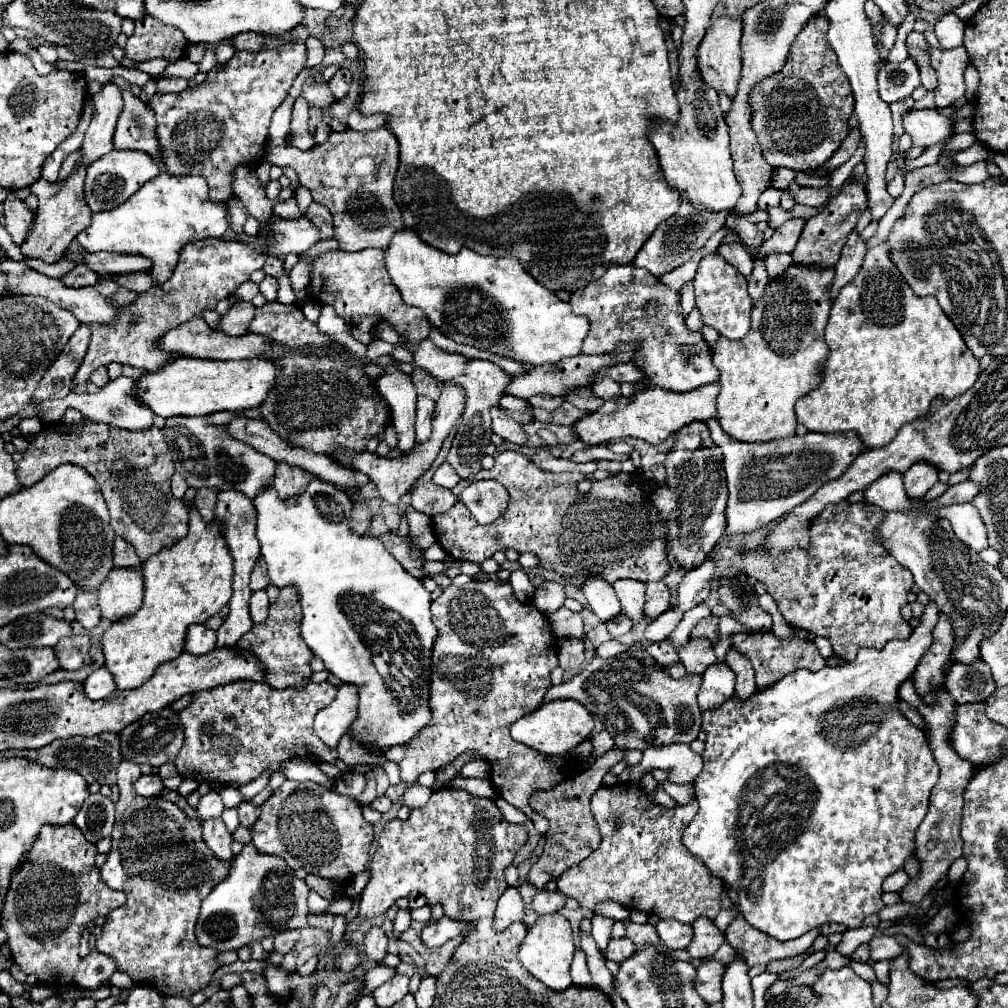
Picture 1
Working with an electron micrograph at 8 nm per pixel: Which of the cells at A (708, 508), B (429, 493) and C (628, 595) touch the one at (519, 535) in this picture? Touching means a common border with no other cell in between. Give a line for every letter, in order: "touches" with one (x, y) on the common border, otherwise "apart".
A: touches (665, 523)
B: touches (445, 511)
C: touches (630, 578)

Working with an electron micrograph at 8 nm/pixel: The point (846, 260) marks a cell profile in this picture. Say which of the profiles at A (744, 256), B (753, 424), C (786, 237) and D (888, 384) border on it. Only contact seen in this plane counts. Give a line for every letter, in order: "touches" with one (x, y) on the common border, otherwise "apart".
A: apart
B: touches (831, 283)
C: apart
D: touches (854, 277)

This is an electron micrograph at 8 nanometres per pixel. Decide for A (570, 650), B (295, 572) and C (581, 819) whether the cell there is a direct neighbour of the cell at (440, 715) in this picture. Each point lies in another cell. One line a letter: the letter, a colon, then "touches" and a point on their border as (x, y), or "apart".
A: touches (557, 656)
B: touches (428, 683)
C: touches (546, 789)

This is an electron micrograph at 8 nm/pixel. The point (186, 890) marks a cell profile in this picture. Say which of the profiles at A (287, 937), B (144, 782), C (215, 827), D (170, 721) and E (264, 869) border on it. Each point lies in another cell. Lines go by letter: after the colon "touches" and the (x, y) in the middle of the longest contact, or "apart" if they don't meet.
A: apart
B: touches (139, 793)
C: touches (208, 847)
D: touches (131, 761)
E: touches (199, 910)

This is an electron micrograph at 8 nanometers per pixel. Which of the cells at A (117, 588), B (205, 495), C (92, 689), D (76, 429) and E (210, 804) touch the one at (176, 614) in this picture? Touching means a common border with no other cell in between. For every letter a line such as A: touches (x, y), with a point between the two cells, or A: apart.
A: touches (142, 598)
B: touches (201, 516)
C: touches (111, 675)
D: touches (175, 540)
E: apart

